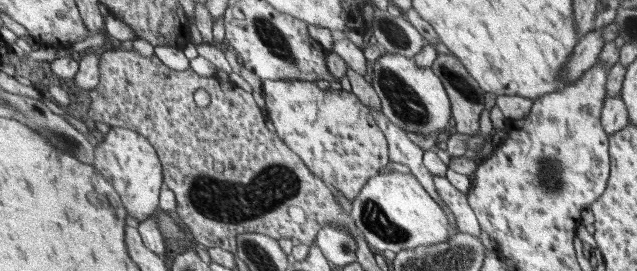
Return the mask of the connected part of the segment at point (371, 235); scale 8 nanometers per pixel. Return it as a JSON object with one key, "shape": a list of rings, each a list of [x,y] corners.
{"shape":[[[385,169],[371,178],[356,200],[352,200],[352,218],[357,229],[378,250],[398,253],[418,246],[432,246],[448,242],[452,235],[448,214],[424,188],[419,178],[410,173]]]}

